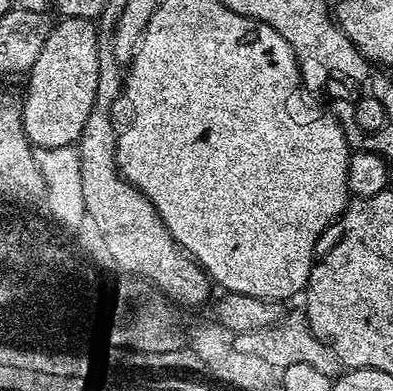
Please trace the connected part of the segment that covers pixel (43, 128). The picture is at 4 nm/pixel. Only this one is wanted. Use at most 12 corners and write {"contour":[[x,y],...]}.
{"contour":[[52,27],[26,73],[35,148],[78,141],[97,98],[99,33]]}

